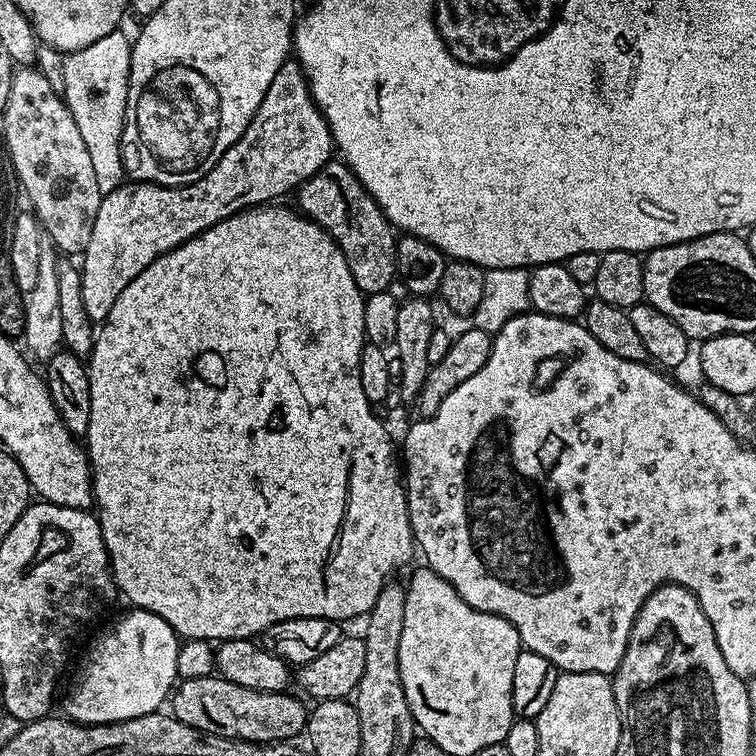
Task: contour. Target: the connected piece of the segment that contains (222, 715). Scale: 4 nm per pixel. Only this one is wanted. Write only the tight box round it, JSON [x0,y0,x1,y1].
[170,674,309,744]

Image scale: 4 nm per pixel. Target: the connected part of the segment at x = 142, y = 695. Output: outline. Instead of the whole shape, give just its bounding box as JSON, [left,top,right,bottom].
[67,607,182,724]

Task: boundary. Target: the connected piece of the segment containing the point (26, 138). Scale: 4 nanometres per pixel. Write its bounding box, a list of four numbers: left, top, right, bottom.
[2,66,100,254]

